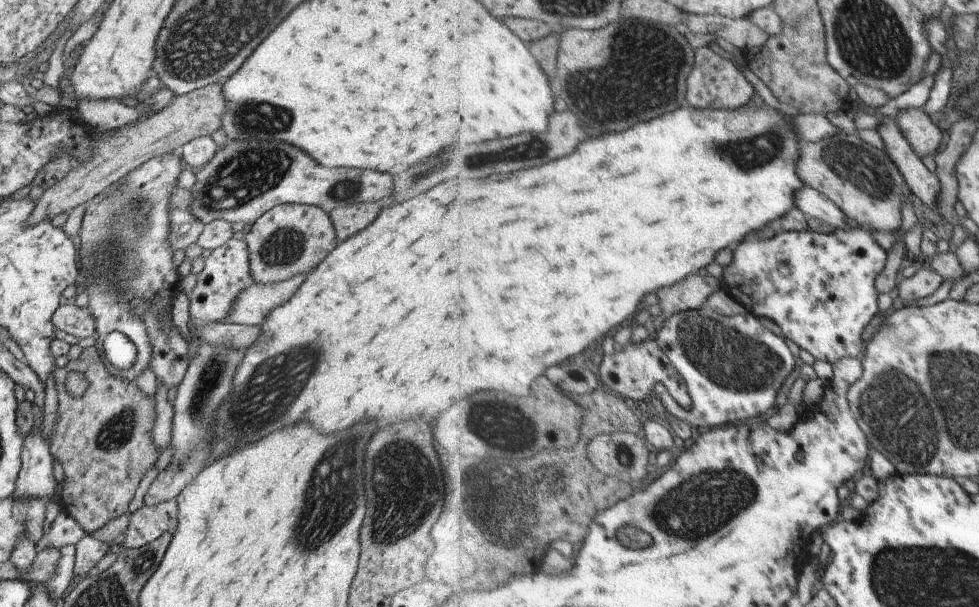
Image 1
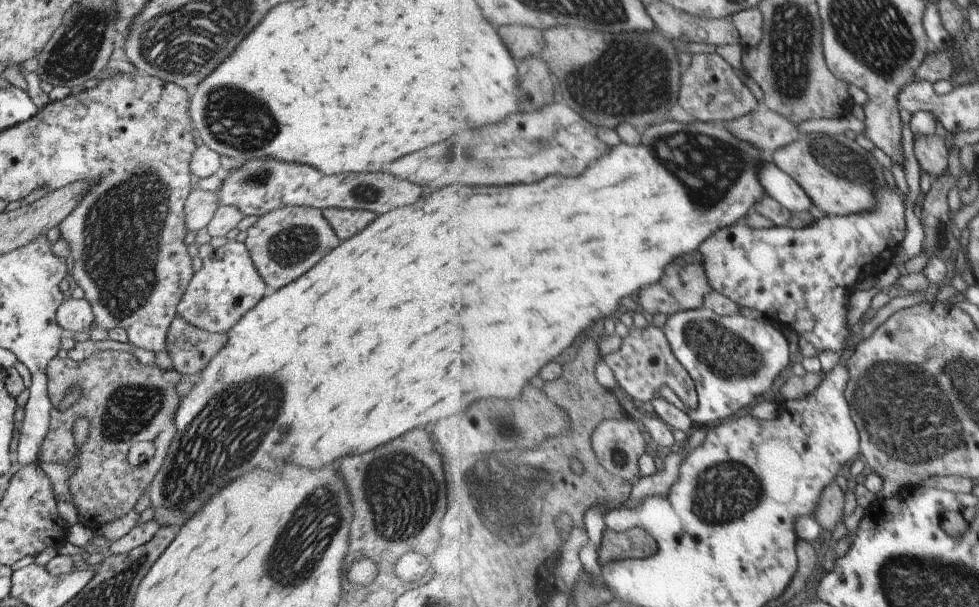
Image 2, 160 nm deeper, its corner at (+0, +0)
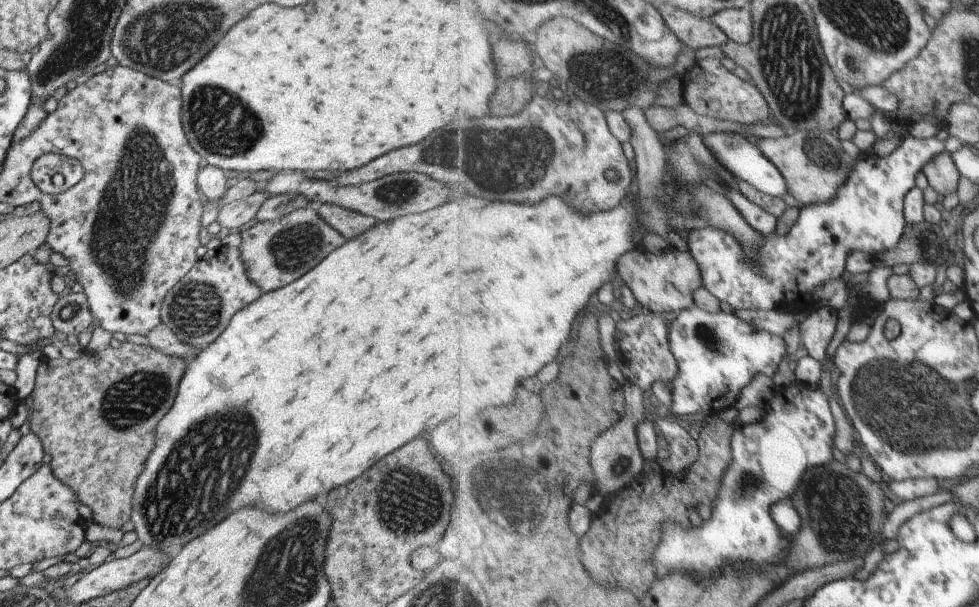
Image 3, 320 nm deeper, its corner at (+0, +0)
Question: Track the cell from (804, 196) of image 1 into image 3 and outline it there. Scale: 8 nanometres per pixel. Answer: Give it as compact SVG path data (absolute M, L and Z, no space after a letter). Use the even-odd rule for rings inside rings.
M732 132L710 133L705 137L707 145L719 158L721 164L728 169L738 181L748 181L756 185L762 192L775 197L790 194L787 178L770 160L759 145L755 145L746 135Z

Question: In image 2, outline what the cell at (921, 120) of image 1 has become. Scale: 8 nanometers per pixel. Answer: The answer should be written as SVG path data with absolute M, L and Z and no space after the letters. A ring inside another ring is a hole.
M943 132L933 137L916 137L916 156L923 170L933 179L948 172L950 149L950 140Z

